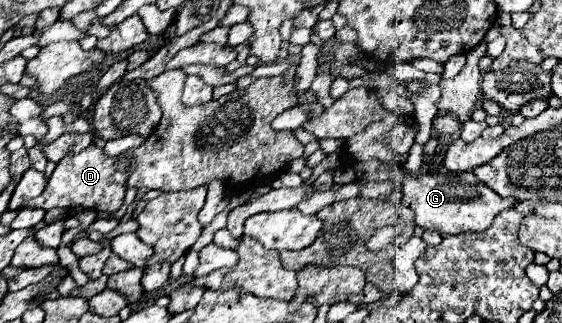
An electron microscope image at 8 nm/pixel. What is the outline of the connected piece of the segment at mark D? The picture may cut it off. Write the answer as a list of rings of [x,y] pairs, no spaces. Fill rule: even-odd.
[[[89,145],[85,151],[81,153],[73,153],[73,155],[65,155],[53,175],[49,177],[49,183],[45,187],[45,191],[35,197],[29,199],[29,203],[25,203],[25,207],[39,207],[39,209],[53,209],[53,207],[87,207],[87,209],[95,209],[95,211],[109,211],[115,213],[121,209],[123,199],[125,199],[125,191],[127,191],[127,179],[129,179],[129,165],[125,157],[109,157],[103,153],[103,149]]]

